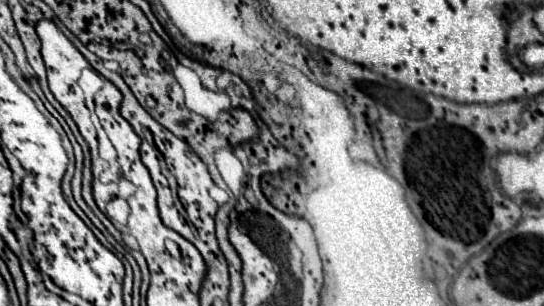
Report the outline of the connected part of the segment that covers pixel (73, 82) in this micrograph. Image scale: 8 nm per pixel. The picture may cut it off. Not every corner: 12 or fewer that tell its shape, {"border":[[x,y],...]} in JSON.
{"border":[[53,21],[35,25],[53,97],[69,111],[93,157],[93,199],[105,213],[105,161],[97,155],[95,129],[79,73],[89,67]]}

